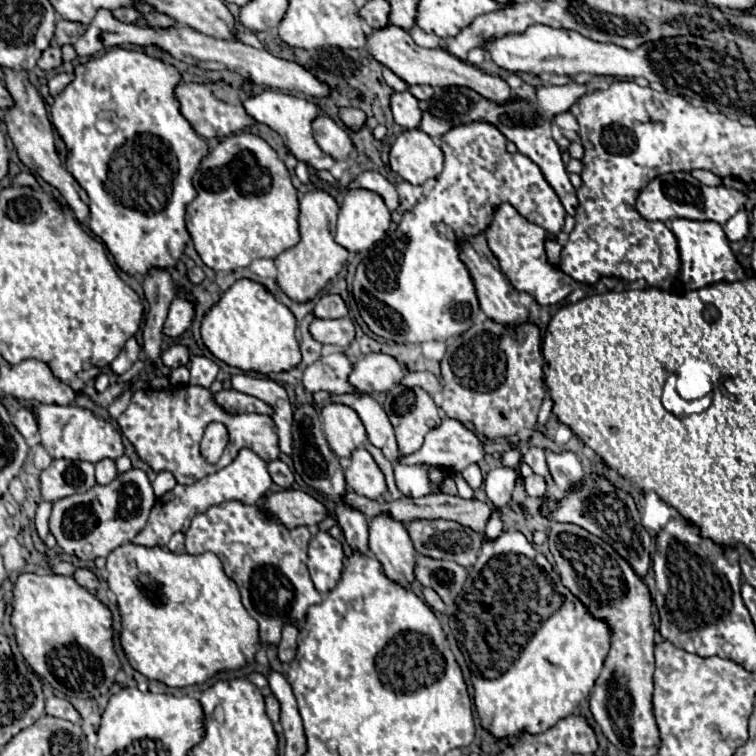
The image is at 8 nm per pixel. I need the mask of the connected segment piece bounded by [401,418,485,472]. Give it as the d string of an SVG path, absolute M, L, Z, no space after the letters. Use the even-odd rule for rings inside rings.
M443 418L427 436L419 452L403 458L405 464L433 464L449 472L461 472L469 464L483 460L485 448L475 430L453 418Z

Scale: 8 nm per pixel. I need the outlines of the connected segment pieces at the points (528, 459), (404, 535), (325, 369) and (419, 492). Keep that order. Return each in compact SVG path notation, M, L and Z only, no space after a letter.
M531 446L525 454L523 454L523 462L529 464L533 468L535 474L541 474L547 478L547 486L553 486L551 478L549 478L549 470L547 470L547 464L545 464L545 452L541 448L535 448Z
M389 512L369 518L369 550L377 556L391 580L399 584L409 584L413 580L413 542L405 524L395 520Z
M333 352L329 356L321 356L317 358L311 366L307 366L307 370L303 372L303 386L309 392L329 392L329 394L363 394L359 392L351 382L349 382L349 374L353 372L353 362L343 354L343 352Z
M395 464L395 482L397 488L409 498L421 498L427 496L429 492L437 492L437 488L429 484L427 466Z

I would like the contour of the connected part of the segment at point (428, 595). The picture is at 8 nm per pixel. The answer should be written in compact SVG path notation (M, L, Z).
M423 588L423 598L425 598L425 602L427 602L433 610L445 612L445 604L443 604L443 600L437 596L437 592L435 592L433 588Z

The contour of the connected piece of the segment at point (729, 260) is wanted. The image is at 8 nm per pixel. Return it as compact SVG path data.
M677 218L669 224L673 234L677 236L677 244L681 248L681 278L687 288L699 290L717 282L737 282L743 280L743 268L735 260L729 240L725 238L723 228L717 222L699 222L699 220L685 220Z

